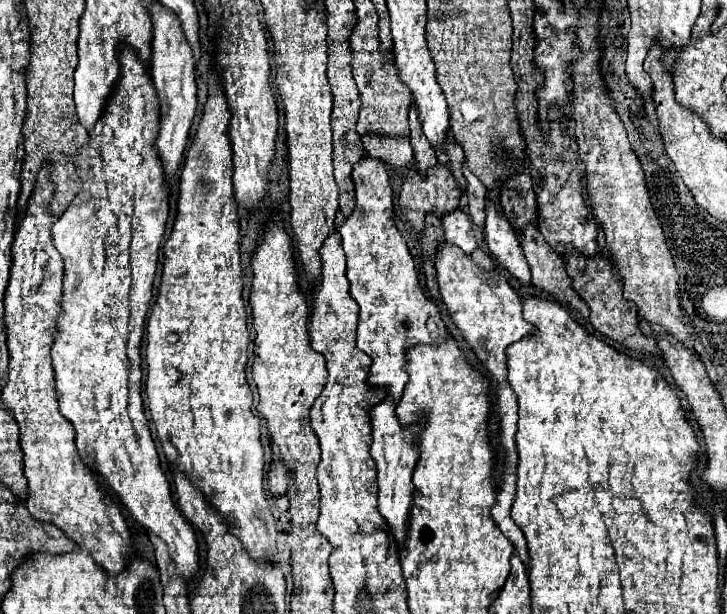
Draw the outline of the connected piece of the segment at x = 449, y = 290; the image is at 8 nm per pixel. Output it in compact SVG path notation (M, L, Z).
M442 243L438 247L436 255L436 273L438 273L438 287L442 293L442 301L448 307L448 313L454 321L454 325L462 331L462 337L476 353L478 361L492 373L492 379L496 383L494 397L496 397L496 415L498 415L498 427L500 427L500 449L504 451L504 471L500 475L500 481L496 483L496 503L492 505L490 513L498 529L512 541L512 545L518 549L518 557L528 569L530 557L526 557L526 537L520 531L518 525L514 525L510 517L510 507L516 497L516 469L518 469L518 453L516 453L516 419L518 419L518 403L516 393L512 391L508 383L508 369L506 369L506 349L508 345L520 341L524 335L534 333L534 325L524 321L522 315L522 301L518 293L510 287L508 279L494 271L480 269L462 249Z

